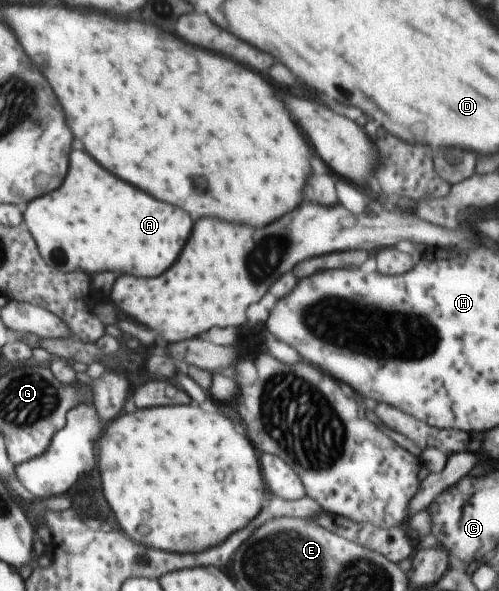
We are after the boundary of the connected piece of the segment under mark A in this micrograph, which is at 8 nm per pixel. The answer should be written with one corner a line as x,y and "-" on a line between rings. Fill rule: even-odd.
77,149
69,159
69,175
61,189
35,199
24,206
23,213
45,263
68,273
113,271
141,277
163,275
161,271
173,265
193,231
193,219
187,211
157,201
109,173
89,153
-
61,249
65,253
59,253

